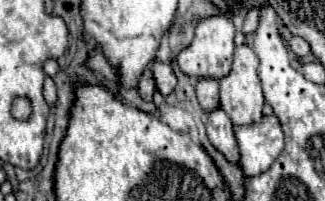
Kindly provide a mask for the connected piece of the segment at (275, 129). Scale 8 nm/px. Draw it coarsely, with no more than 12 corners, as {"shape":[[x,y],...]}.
{"shape":[[274,114],[234,126],[238,166],[266,172],[284,148]]}

